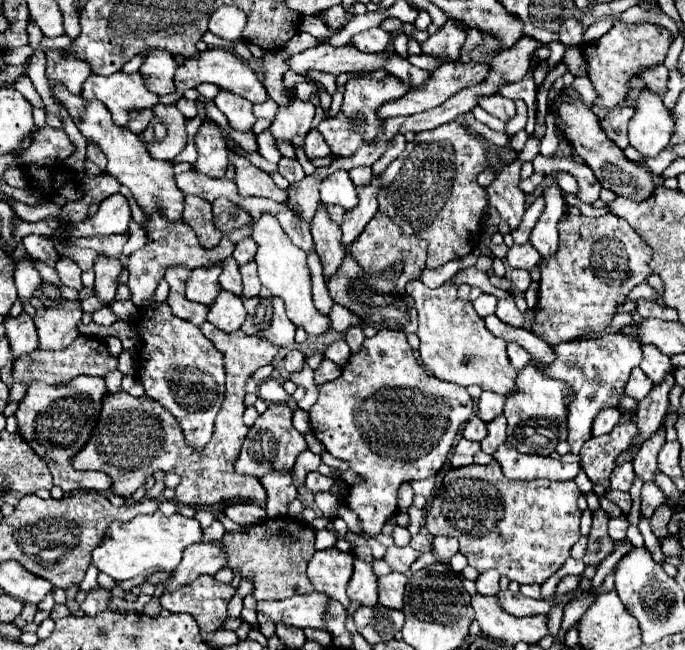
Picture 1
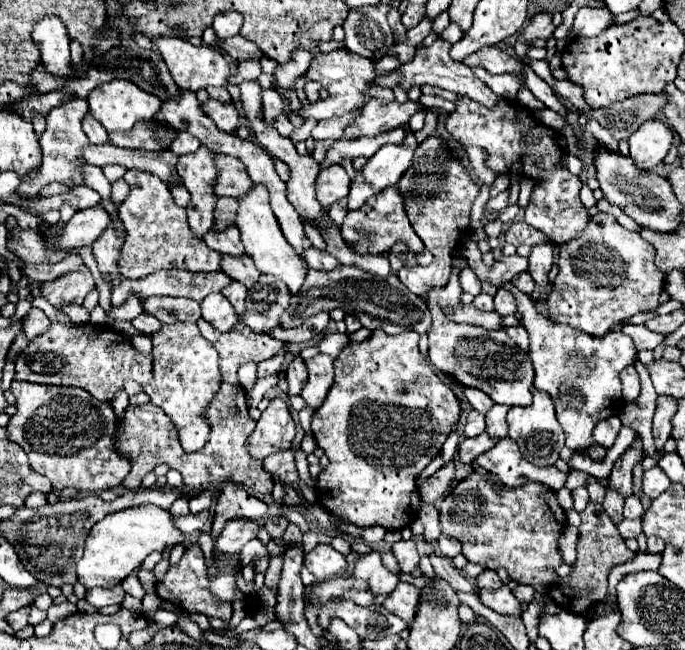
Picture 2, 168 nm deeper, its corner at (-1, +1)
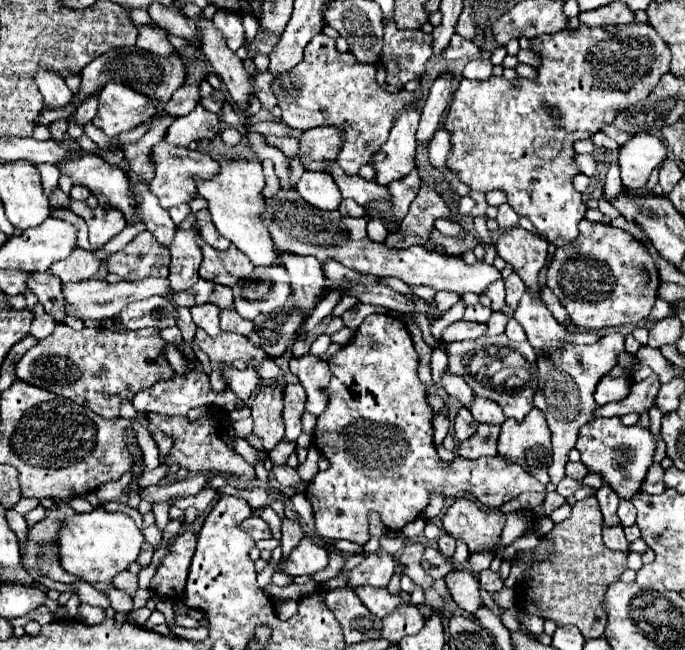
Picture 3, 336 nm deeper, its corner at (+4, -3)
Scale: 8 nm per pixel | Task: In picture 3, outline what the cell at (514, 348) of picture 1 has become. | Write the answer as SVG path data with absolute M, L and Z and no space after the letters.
M514 317L508 321L508 325L506 325L506 331L504 331L504 333L508 335L508 339L510 339L510 341L526 341L524 329L520 327L520 323L516 323L516 319L514 319Z

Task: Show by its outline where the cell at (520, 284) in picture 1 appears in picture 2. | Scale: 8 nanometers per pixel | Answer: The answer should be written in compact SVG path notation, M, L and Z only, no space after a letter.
M523 271L521 275L517 275L511 283L513 283L519 291L523 291L523 293L531 293L531 291L533 291L533 277L529 275L529 271Z

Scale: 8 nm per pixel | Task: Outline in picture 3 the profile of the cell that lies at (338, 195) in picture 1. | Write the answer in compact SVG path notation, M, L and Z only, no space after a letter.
M304 171L302 179L296 185L296 191L302 195L302 199L306 203L310 203L312 207L324 209L324 211L338 209L338 205L342 201L338 185L334 183L330 173Z

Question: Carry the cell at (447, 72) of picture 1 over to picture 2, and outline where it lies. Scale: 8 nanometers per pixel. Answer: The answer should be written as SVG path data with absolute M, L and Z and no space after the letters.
M371 99L361 111L361 115L355 119L355 123L345 129L345 139L355 139L361 135L379 135L381 131L407 123L409 117L417 111L425 111L425 107L411 99L407 103L377 103L377 99Z

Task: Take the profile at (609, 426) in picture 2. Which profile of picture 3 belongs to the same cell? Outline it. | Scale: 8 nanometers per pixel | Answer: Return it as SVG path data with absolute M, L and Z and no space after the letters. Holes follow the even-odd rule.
M620 417L592 419L592 423L588 423L588 427L580 429L580 439L576 443L576 449L580 451L580 461L586 465L588 473L598 473L602 477L602 481L606 485L610 485L612 491L616 491L616 495L620 499L632 499L632 495L640 493L648 467L654 461L652 457L656 451L656 439L640 423L626 427L626 425L622 425ZM648 457L650 457L650 465L646 465ZM640 459L644 459L642 465L640 465Z

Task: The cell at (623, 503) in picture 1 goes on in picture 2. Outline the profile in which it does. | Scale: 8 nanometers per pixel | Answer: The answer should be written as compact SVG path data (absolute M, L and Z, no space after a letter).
M631 495L629 499L625 499L625 509L623 509L623 515L625 515L627 519L639 519L639 517L643 515L641 501L639 501L635 495Z

